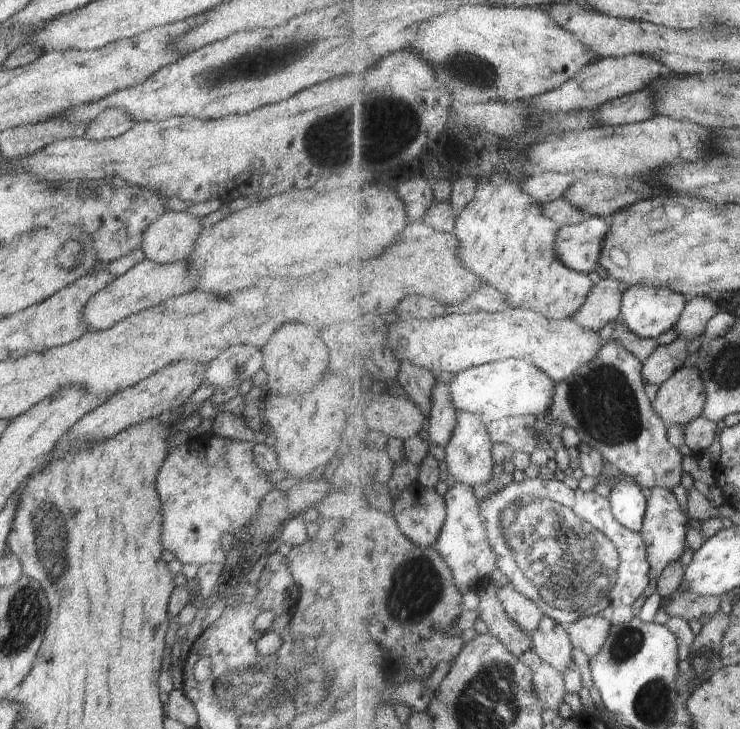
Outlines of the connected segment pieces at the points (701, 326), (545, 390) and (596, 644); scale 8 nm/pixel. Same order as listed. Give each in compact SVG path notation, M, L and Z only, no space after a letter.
M697 297L689 301L685 312L675 327L678 337L693 341L706 333L708 322L720 313L720 306L717 302L707 297Z
M509 359L473 367L451 377L451 398L457 412L479 417L486 426L501 419L546 414L557 408L557 384L542 370L523 359Z
M601 615L582 618L567 628L574 647L585 652L589 658L603 650L611 631L611 622Z

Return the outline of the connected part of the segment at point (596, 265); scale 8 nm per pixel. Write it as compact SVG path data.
M591 217L559 230L555 252L561 262L580 273L601 271L601 253L611 231L612 220Z

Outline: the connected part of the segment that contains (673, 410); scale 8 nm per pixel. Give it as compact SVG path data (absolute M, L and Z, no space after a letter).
M692 366L679 369L660 386L653 408L667 425L688 425L704 415L706 402L701 372Z

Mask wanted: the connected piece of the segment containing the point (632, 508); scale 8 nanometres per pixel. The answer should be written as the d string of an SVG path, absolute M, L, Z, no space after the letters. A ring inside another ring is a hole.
M618 480L609 497L615 518L634 533L642 533L649 508L642 486L635 480Z

